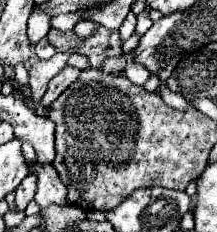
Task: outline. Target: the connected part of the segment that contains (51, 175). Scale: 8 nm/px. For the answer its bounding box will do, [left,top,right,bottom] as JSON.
[30,162,70,208]

